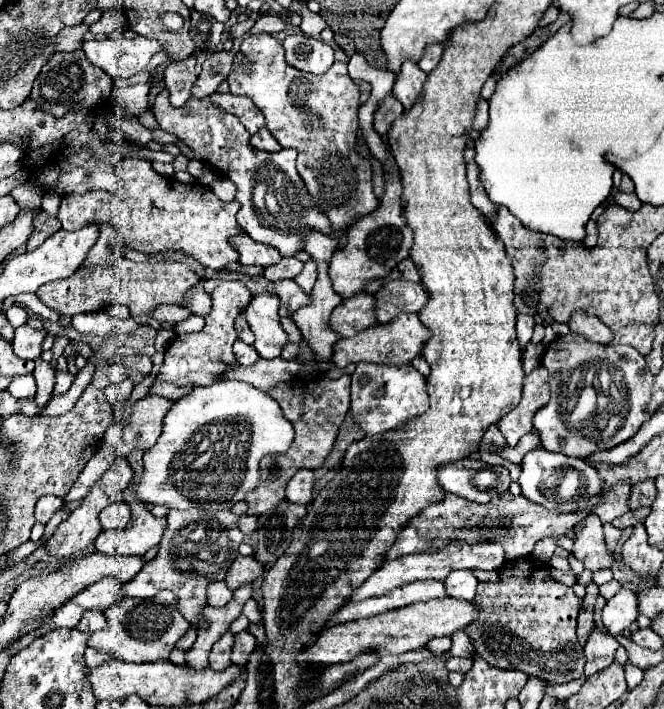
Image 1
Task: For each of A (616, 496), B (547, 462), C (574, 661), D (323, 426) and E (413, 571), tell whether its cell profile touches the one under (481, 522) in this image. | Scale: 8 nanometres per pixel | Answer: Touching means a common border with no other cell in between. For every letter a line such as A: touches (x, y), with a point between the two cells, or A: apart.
A: touches (598, 504)
B: touches (558, 509)
C: touches (518, 557)
D: apart
E: touches (449, 543)

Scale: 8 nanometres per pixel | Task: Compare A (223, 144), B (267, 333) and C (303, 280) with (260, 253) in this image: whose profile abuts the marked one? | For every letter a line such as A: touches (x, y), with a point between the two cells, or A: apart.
A: touches (263, 243)
B: apart
C: apart

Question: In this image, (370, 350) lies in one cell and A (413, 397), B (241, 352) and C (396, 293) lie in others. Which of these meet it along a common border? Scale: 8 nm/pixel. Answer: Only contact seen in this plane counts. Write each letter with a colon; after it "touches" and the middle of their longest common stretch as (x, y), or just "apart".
A: touches (384, 363)
B: apart
C: touches (398, 316)

